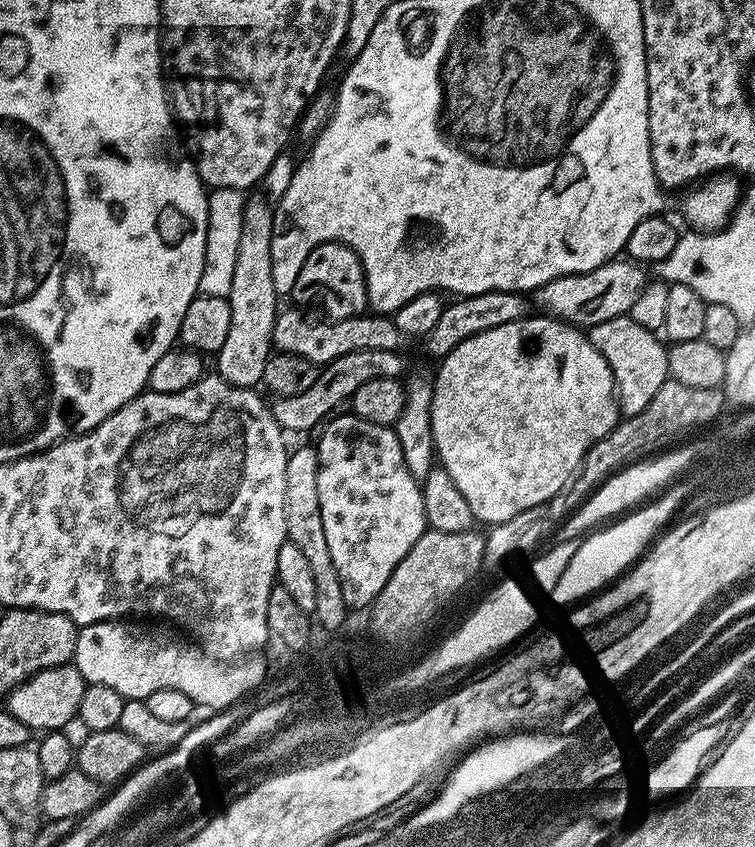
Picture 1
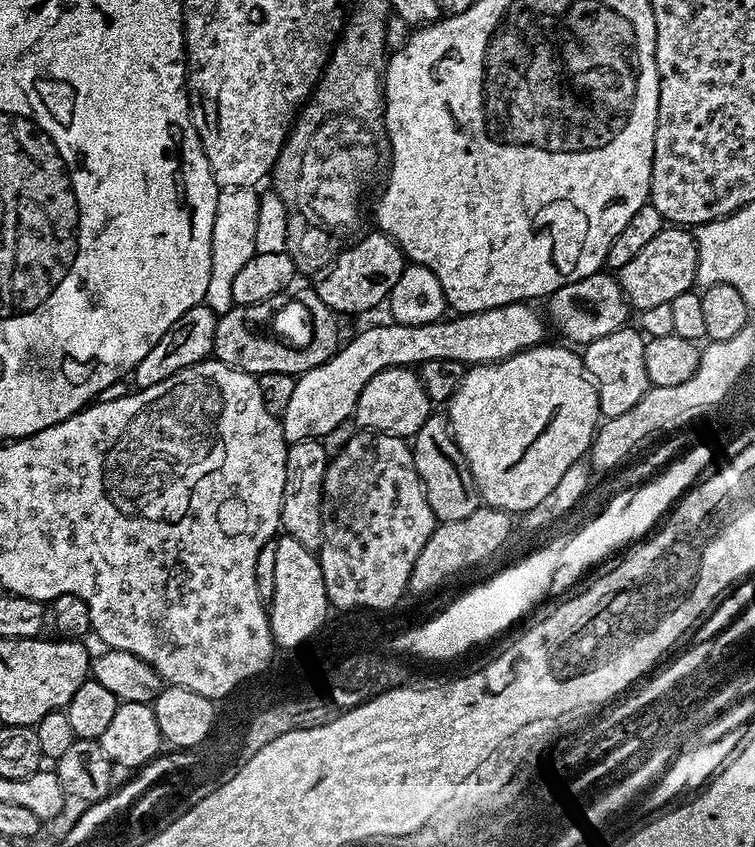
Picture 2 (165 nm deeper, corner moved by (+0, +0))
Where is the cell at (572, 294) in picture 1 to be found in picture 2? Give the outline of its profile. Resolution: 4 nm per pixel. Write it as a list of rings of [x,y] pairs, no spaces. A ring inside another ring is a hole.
[[[691,231],[660,232],[654,242],[649,242],[633,261],[618,270],[618,279],[631,307],[641,312],[651,306],[668,304],[680,294],[693,291],[697,283],[698,258],[698,246]]]

